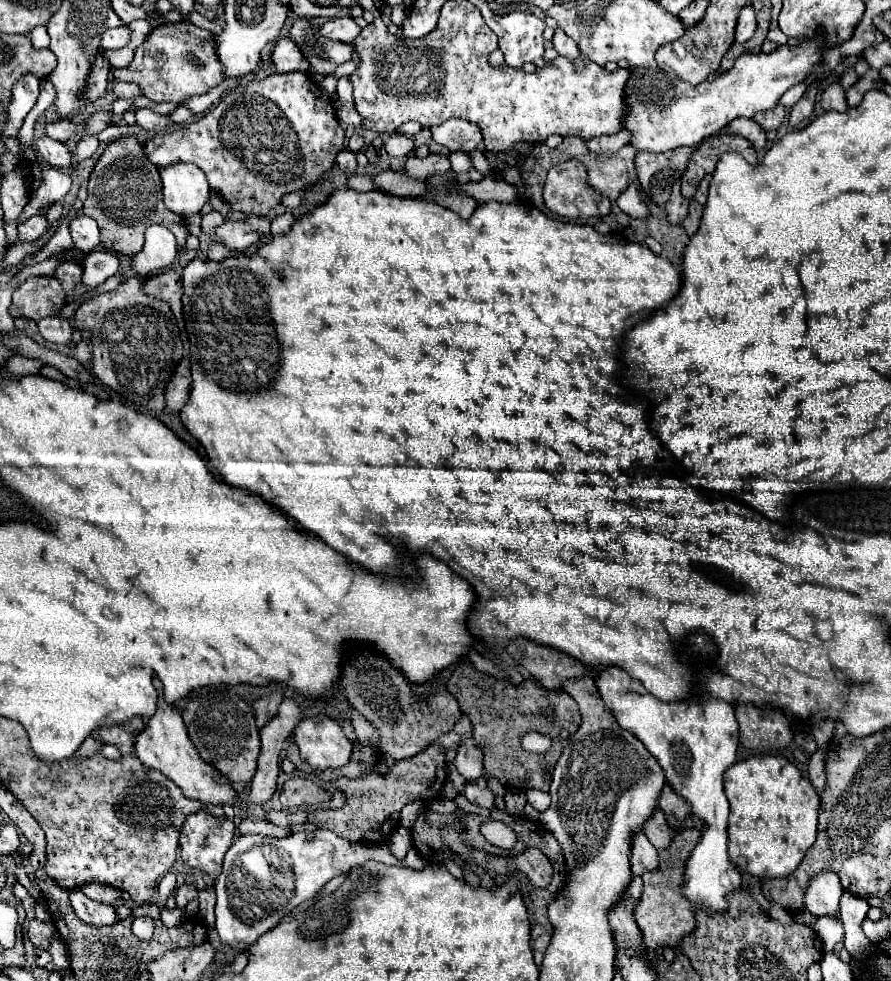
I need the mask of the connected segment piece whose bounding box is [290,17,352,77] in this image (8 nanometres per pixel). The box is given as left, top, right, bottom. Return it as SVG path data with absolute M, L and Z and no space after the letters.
M296 17L292 29L290 29L290 39L298 43L306 59L310 61L312 69L318 75L330 75L334 69L346 61L350 61L352 55L352 45L340 43L340 41L330 41L318 33L318 25L312 25L306 17Z

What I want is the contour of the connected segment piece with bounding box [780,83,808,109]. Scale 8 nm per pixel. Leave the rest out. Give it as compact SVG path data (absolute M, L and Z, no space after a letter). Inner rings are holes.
M800 83L800 85L796 85L796 87L792 87L792 89L788 89L784 95L782 95L782 99L780 99L780 103L784 105L784 107L792 107L802 95L804 95L804 91L806 91L806 83Z

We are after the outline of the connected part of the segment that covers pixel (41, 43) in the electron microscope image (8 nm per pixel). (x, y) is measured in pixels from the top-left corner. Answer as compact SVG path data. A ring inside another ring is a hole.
M38 27L38 29L32 29L30 33L30 39L32 39L32 45L34 47L48 47L50 45L50 37L46 33L46 27Z

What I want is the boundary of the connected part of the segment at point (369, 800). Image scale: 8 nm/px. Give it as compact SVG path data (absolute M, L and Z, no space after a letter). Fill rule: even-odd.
M436 743L428 745L422 753L396 761L386 775L366 773L360 779L338 779L334 783L346 795L346 805L342 809L320 809L310 813L310 823L316 823L320 829L330 829L338 837L348 841L366 841L366 843L388 843L390 833L398 827L400 809L412 799L436 799L442 793L446 781L446 761L444 749Z

